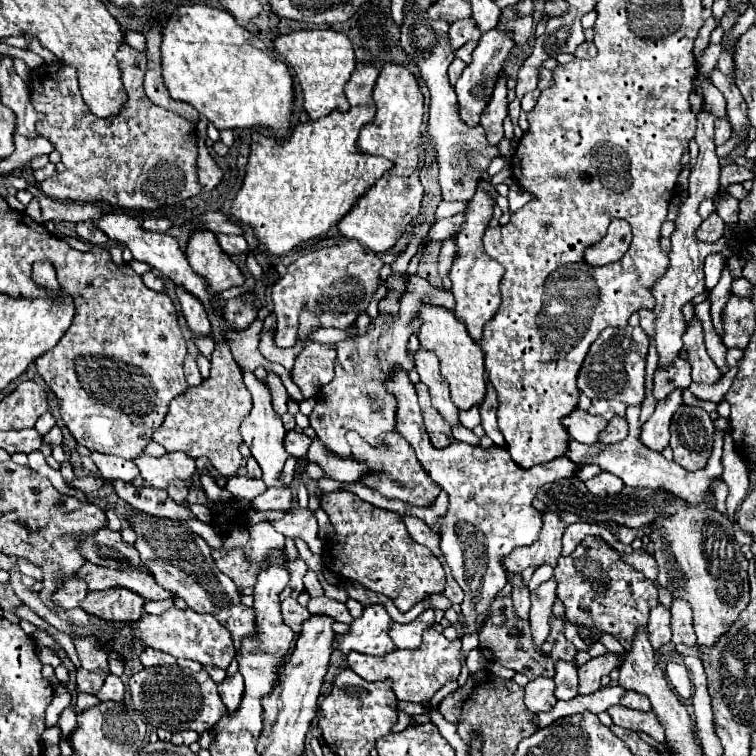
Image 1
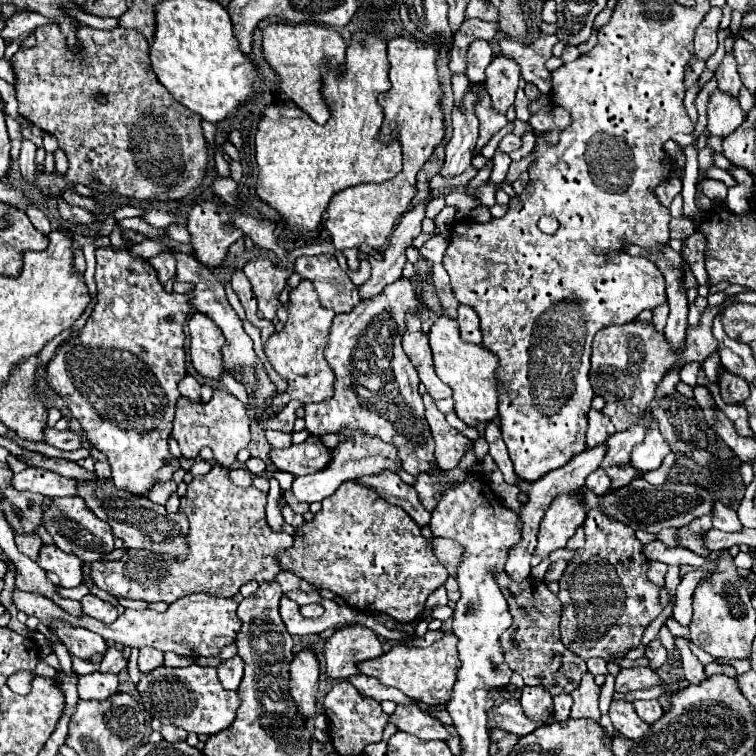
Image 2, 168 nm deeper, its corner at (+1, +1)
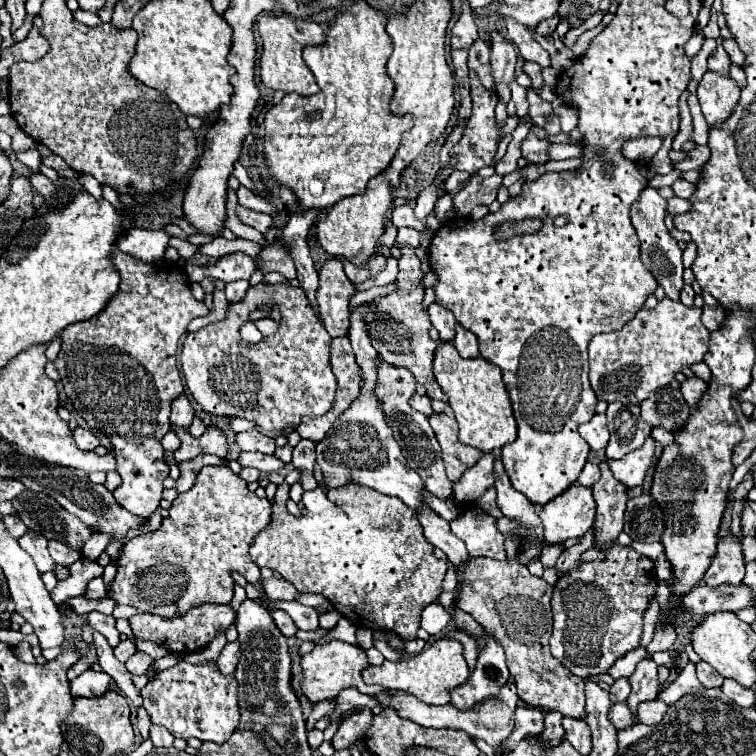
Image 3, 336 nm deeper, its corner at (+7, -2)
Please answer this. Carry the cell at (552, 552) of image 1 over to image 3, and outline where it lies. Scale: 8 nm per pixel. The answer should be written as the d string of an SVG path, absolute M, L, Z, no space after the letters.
M573 485L551 499L539 513L549 545L571 537L583 537L595 521L595 499L591 487Z

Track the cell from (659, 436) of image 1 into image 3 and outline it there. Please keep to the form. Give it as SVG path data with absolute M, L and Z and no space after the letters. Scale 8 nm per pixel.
M649 437L641 449L625 455L619 461L609 461L607 465L619 483L627 485L627 489L633 489L643 483L645 473L651 465L653 453L655 453L655 441L653 441L653 437Z

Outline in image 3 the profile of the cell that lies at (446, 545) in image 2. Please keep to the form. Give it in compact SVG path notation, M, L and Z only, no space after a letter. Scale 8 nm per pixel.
M471 557L471 561L459 569L457 605L461 607L461 603L469 603L467 609L471 617L475 617L475 621L479 621L479 625L483 625L483 629L487 629L487 633L491 633L503 645L505 655L507 655L507 667L509 667L509 673L515 677L519 697L533 707L555 709L563 717L585 719L587 711L585 711L583 679L569 673L569 669L563 669L561 661L555 661L555 657L551 657L551 651L549 651L549 637L553 629L553 617L551 617L551 605L549 605L551 593L553 593L551 585L547 585L539 577L533 577L517 561L495 561L487 557Z

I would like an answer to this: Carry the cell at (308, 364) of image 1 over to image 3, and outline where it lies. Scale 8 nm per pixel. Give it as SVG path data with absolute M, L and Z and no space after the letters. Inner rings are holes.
M259 283L255 287L249 287L245 297L237 303L229 305L227 317L209 323L207 327L199 329L197 333L189 333L183 343L183 353L181 353L181 369L185 373L187 387L193 395L193 399L203 407L205 413L217 415L217 417L241 417L255 421L263 431L271 429L285 429L285 427L297 427L303 417L321 417L331 409L337 381L331 371L329 363L329 345L331 345L331 335L325 331L323 323L313 313L313 307L309 305L309 299L305 297L301 287L293 287L287 283L279 285L269 285L269 283ZM261 305L267 307L279 307L281 313L281 323L271 337L263 337L257 345L255 343L245 343L241 341L239 329L249 321L249 313L257 311Z

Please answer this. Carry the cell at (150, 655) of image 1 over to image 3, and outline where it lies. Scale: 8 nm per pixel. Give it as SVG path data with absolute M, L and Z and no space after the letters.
M137 651L133 657L129 657L129 661L125 665L127 665L129 673L133 673L133 675L145 675L145 671L147 671L147 667L151 663L153 663L153 659L147 653Z

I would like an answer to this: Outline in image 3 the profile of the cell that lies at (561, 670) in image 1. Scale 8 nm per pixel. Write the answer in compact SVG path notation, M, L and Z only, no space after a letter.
M549 711L545 715L545 727L541 731L539 737L543 737L543 741L547 741L547 745L559 745L559 741L563 739L563 727L561 727L561 715L557 711Z

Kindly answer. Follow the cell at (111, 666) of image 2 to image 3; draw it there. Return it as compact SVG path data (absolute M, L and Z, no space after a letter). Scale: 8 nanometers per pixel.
M125 639L125 641L121 641L121 643L115 647L115 657L117 657L121 663L125 663L135 651L137 651L137 649L135 649L133 639Z

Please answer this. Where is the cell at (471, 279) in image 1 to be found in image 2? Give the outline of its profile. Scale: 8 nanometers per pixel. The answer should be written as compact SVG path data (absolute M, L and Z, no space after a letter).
M459 304L457 310L457 322L459 322L459 334L461 340L471 344L481 344L481 330L479 330L479 316L471 306Z

